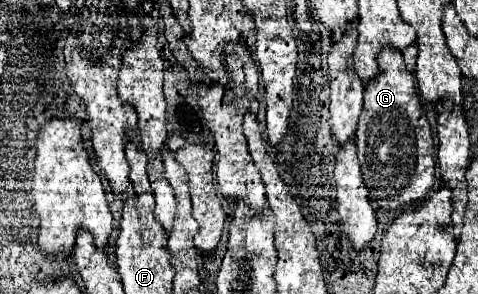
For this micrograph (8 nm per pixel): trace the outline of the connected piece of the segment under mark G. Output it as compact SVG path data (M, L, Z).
M382 48L378 66L378 76L364 88L364 108L356 130L356 142L372 206L378 210L396 210L426 198L430 192L434 184L434 140L416 92L414 76L406 70L402 52Z

